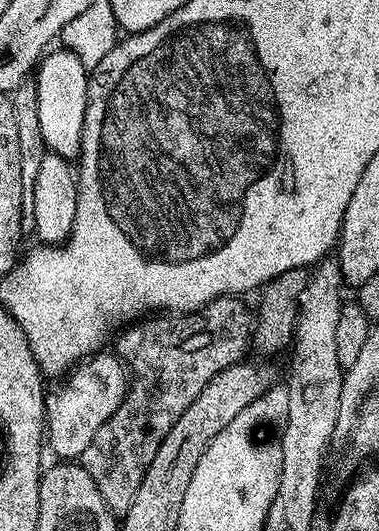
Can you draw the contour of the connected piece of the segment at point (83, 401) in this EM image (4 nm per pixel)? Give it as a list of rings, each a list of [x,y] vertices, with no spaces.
[[[94,355],[69,370],[58,390],[46,399],[46,436],[48,449],[58,459],[78,459],[82,452],[96,439],[96,431],[112,419],[112,415],[126,398],[128,370],[117,356]]]

